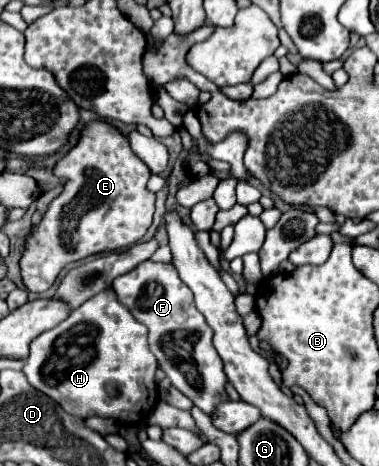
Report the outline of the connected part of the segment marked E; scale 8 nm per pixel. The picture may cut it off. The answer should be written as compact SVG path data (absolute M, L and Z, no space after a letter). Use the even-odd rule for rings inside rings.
M90 122L84 128L78 144L54 166L54 174L60 178L66 178L64 190L50 204L44 218L36 226L32 226L20 258L22 282L28 290L48 290L54 284L54 280L60 276L60 272L72 262L84 260L100 252L120 250L136 244L150 228L152 216L154 216L156 196L146 190L150 168L132 152L128 138L122 136L110 124Z

